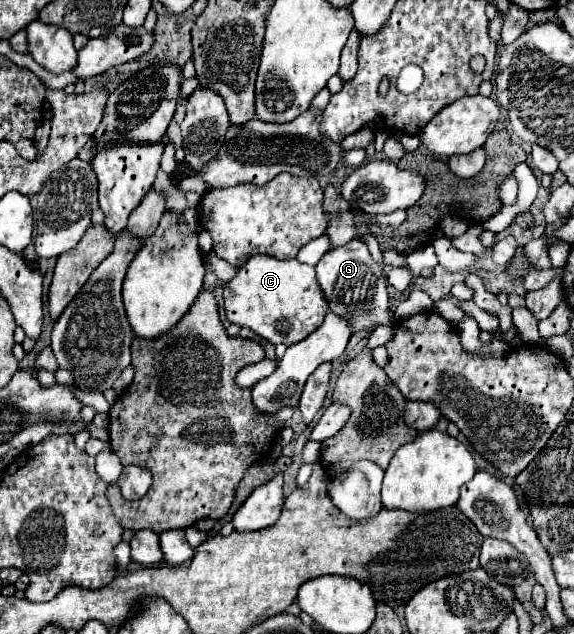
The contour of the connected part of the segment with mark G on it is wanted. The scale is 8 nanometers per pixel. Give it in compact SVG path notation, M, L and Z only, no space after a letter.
M362 240L346 242L326 252L316 264L316 278L326 294L330 310L352 322L354 332L372 330L382 324L390 324L390 306L386 294L386 280L380 266L372 260L368 246Z

